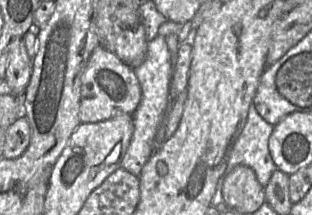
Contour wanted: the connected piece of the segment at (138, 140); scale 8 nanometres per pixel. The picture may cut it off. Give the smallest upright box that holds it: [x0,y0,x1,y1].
[119,35,172,177]

